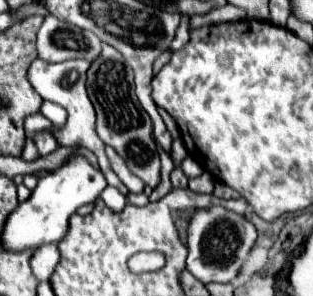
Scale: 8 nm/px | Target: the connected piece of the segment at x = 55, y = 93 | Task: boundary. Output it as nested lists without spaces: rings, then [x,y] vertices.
[[[35,58],[31,64],[29,64],[29,72],[27,72],[27,78],[31,82],[31,86],[37,90],[37,94],[43,98],[43,100],[49,100],[49,102],[55,102],[59,106],[63,106],[67,112],[69,112],[69,118],[67,122],[57,130],[57,136],[55,140],[61,144],[61,146],[71,146],[71,144],[81,144],[83,148],[91,150],[97,160],[99,160],[99,168],[101,172],[105,174],[109,186],[115,186],[117,190],[121,190],[121,180],[117,178],[117,174],[111,170],[109,166],[109,160],[107,160],[107,154],[105,154],[105,144],[97,138],[93,126],[95,126],[95,110],[91,106],[91,100],[87,96],[87,90],[85,90],[85,72],[89,68],[91,62],[87,60],[65,60],[65,62],[59,62],[59,64],[49,64],[49,62],[43,62],[39,58]]]

